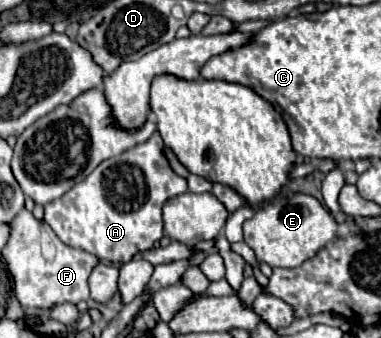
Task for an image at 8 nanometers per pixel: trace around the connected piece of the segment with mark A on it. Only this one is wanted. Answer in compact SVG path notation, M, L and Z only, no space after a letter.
M154 132L148 142L102 162L88 180L44 206L46 224L64 244L86 250L110 264L126 264L138 252L154 248L164 236L164 202L188 192L186 180L170 168L162 146L160 134Z

